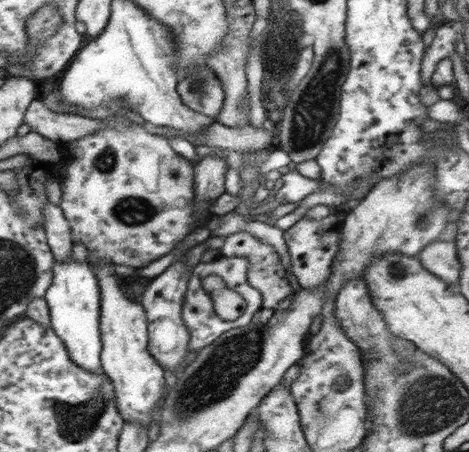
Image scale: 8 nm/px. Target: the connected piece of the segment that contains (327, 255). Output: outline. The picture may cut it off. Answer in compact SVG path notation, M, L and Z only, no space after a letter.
M348 210L334 211L324 219L304 219L297 221L284 231L287 251L291 255L291 271L302 288L315 290L327 282L331 275L331 264L340 245L340 229L346 219Z

